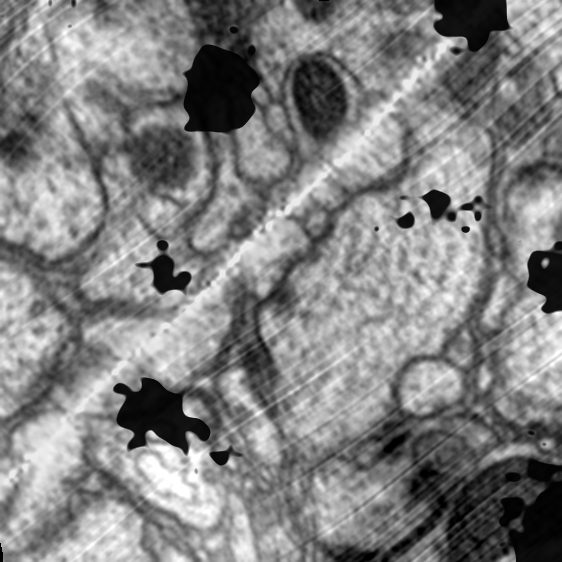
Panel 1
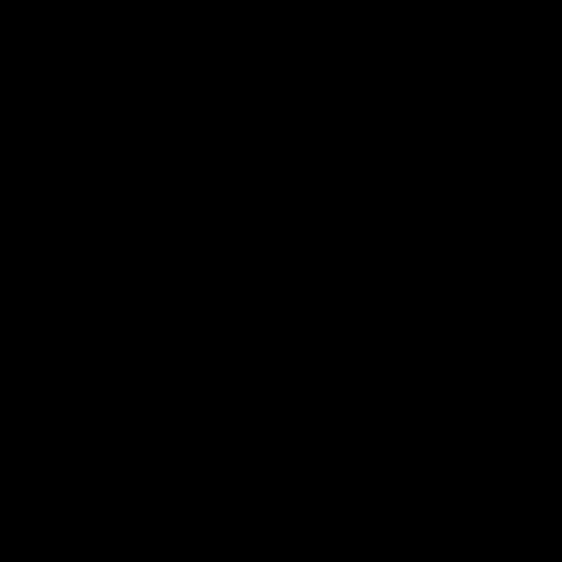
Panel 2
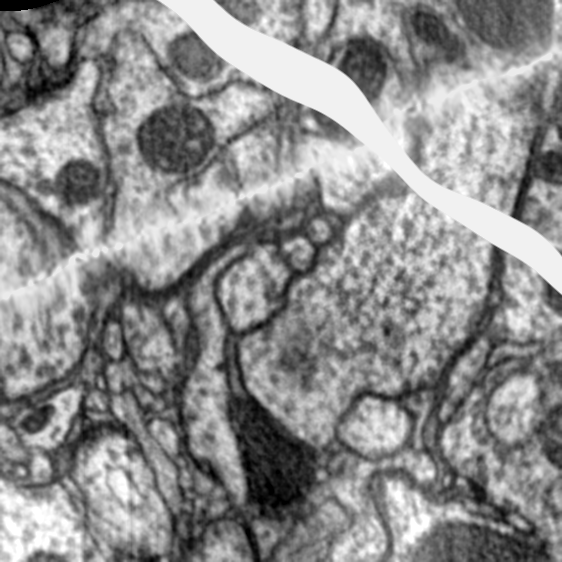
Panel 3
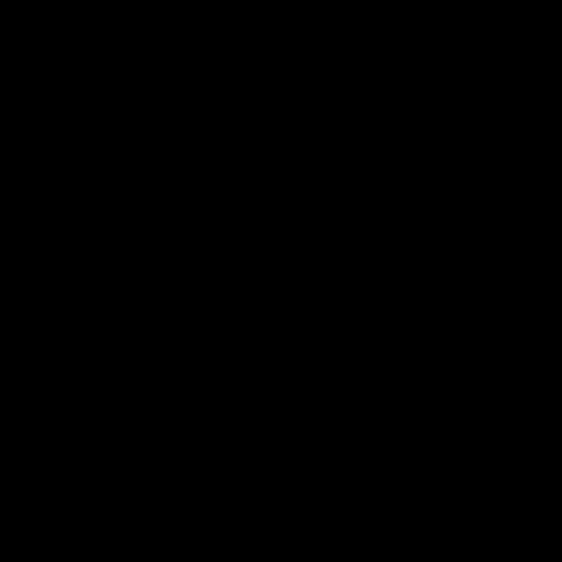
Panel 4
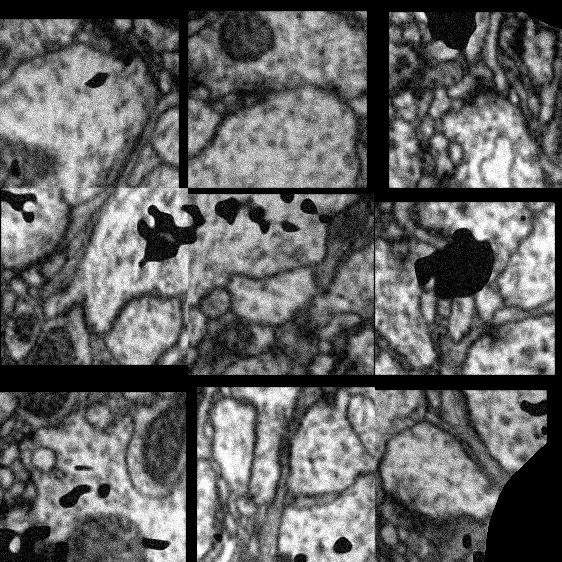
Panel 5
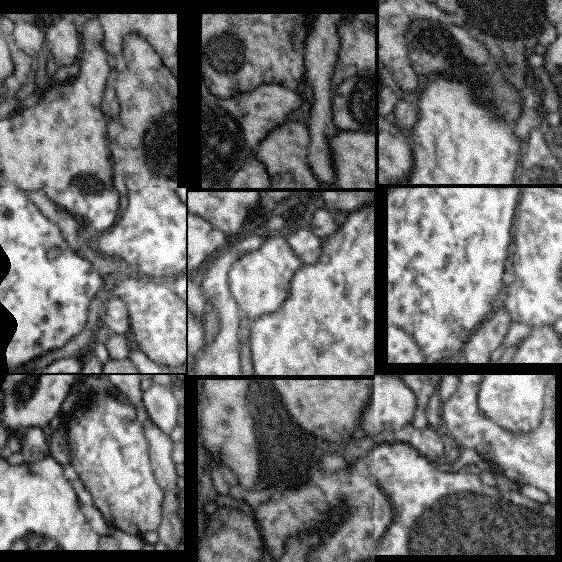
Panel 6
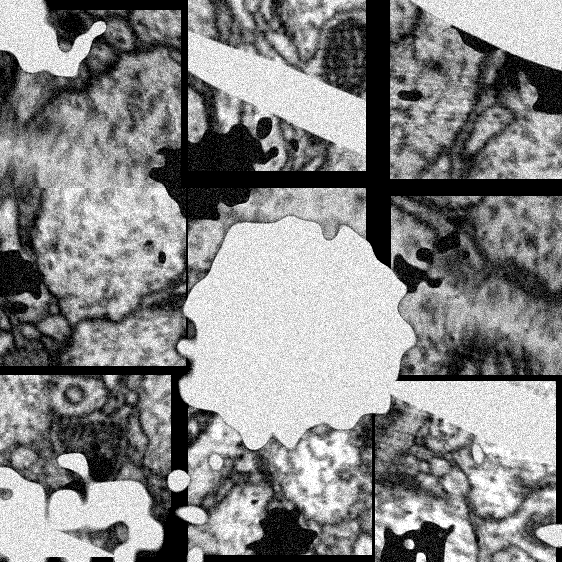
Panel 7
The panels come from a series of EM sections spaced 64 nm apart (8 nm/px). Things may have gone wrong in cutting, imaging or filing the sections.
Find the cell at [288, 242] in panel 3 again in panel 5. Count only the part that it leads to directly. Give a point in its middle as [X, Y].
[215, 302]

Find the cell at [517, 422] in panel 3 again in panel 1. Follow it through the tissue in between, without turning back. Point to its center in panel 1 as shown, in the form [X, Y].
[558, 350]

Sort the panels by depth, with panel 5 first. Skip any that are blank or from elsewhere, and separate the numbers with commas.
5, 7, 1, 6, 3

